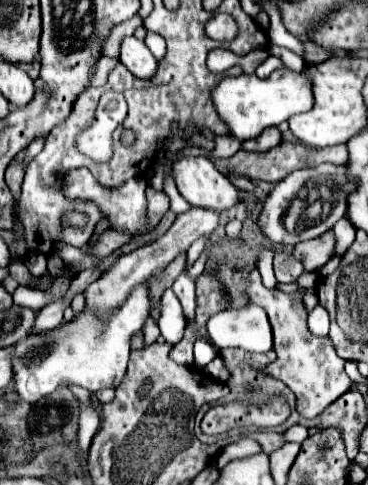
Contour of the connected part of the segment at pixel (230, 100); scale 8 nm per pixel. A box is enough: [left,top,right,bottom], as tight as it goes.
[211,67,315,141]

